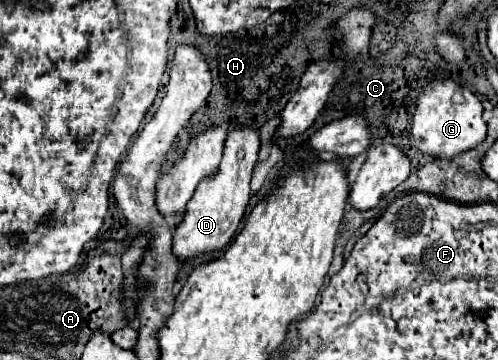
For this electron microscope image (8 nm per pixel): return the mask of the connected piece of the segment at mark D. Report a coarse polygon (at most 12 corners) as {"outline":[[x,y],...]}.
{"outline":[[228,131],[220,171],[174,231],[180,261],[212,257],[250,199],[260,137]]}

